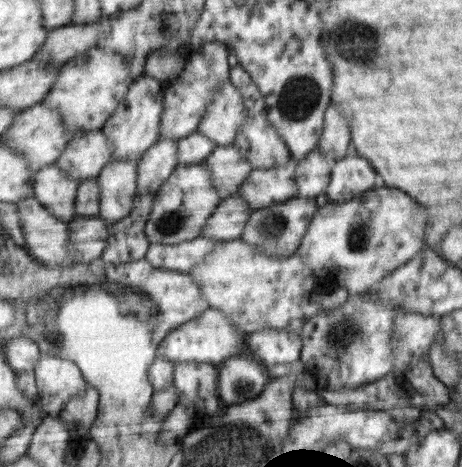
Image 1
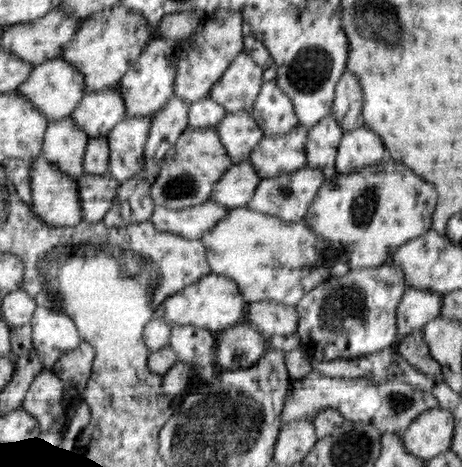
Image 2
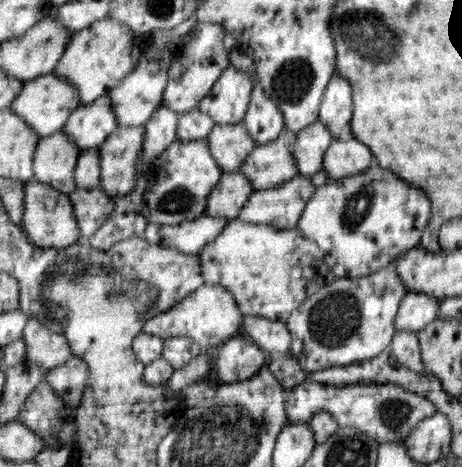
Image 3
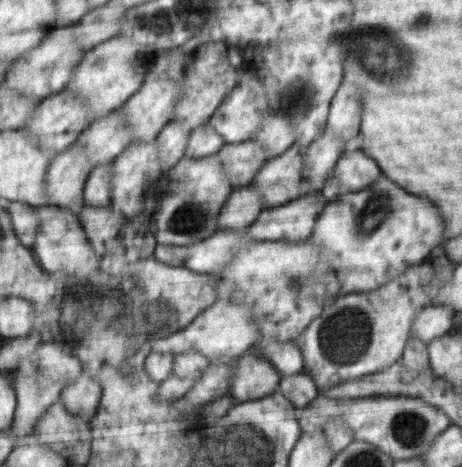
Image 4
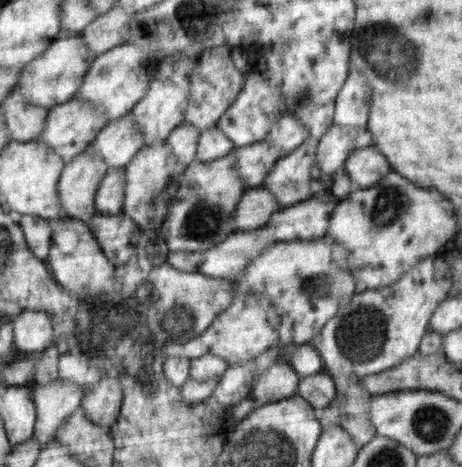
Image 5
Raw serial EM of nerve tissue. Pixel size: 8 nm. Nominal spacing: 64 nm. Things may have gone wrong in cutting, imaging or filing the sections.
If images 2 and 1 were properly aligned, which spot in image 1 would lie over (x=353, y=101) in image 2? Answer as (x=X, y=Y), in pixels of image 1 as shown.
(x=344, y=127)

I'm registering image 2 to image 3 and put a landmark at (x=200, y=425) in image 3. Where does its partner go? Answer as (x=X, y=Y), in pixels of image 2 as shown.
(x=205, y=410)

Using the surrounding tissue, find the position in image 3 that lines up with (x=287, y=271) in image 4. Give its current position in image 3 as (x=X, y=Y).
(x=278, y=254)

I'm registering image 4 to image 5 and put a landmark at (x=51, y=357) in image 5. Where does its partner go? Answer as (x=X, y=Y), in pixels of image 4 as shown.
(x=34, y=345)

